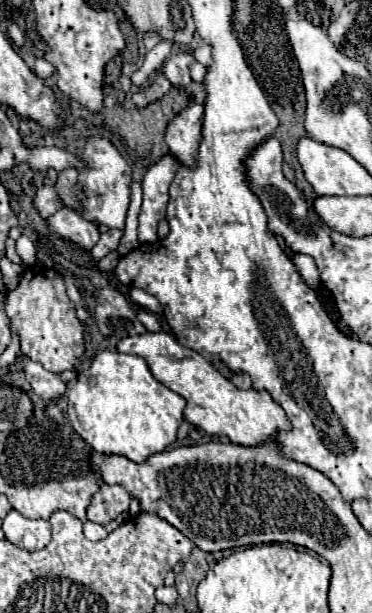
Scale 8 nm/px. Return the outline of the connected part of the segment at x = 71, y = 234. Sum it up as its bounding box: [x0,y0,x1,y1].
[49,208,101,250]

